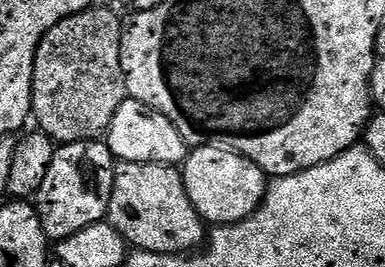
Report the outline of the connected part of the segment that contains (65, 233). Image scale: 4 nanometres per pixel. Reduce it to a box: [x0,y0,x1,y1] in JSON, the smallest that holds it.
[34,141,116,240]

